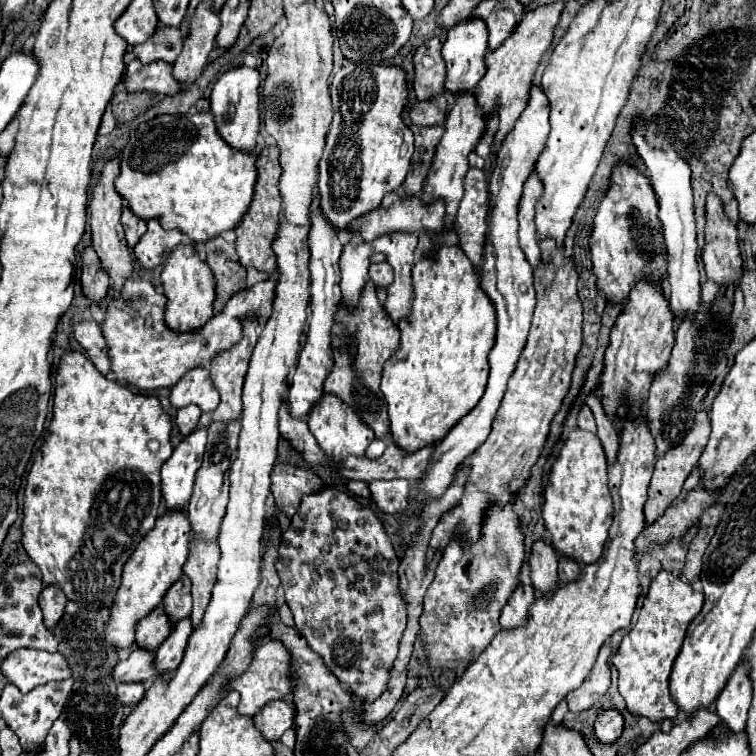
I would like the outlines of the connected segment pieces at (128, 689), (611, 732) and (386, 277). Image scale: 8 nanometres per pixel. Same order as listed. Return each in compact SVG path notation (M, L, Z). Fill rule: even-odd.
M120 683L118 685L118 697L122 699L124 705L132 705L132 707L140 701L144 691L146 691L144 683Z
M608 709L596 717L594 733L600 743L614 743L622 733L622 725L624 725L624 719L622 719L620 711Z
M386 261L370 265L370 279L374 281L376 287L388 287L392 283L392 279L394 279L392 267Z

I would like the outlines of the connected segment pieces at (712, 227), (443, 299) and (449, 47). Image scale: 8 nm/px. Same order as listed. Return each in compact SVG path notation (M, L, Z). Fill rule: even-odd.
M718 195L706 197L706 243L702 249L706 275L716 283L738 283L742 259L738 251L738 229L726 217Z
M456 245L440 247L436 259L420 259L412 269L412 285L414 301L410 315L398 321L400 347L384 363L380 385L388 405L392 439L406 453L436 445L468 411L476 407L488 381L488 349L492 349L496 339L496 313L492 311L492 301L480 291L480 275Z
M466 19L464 23L458 23L448 31L448 37L442 47L442 59L446 63L446 81L444 81L446 93L452 93L456 97L460 93L476 89L478 81L484 77L486 71L484 65L486 47L488 47L488 29L480 19Z

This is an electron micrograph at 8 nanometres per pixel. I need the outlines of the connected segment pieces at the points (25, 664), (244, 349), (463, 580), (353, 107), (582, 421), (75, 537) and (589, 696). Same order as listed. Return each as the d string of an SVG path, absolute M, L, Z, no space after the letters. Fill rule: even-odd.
M18 649L2 661L2 673L22 693L32 691L48 681L62 681L72 675L66 659L60 653Z
M256 315L242 317L242 339L234 347L216 353L216 357L210 361L210 377L212 377L214 387L220 391L220 405L212 413L202 413L202 417L200 417L202 427L208 427L208 423L218 421L218 419L236 419L242 415L242 385L244 385L244 375L248 371L250 355L254 351L256 341L258 341L258 329L256 327L258 327ZM248 321L252 325L246 325Z
M514 503L512 507L508 507L508 511L496 511L496 515L488 519L488 527L484 527L484 539L480 539L476 547L460 547L460 543L448 543L442 561L438 563L436 577L424 597L424 613L420 617L420 637L426 643L430 665L460 671L458 667L468 667L476 659L476 655L484 651L484 647L500 631L498 617L504 603L520 583L518 573L522 561L524 561L524 535L518 527Z
M348 63L332 77L330 95L334 103L334 121L328 131L324 159L320 161L320 179L318 179L320 209L326 221L336 231L346 231L354 219L360 219L362 215L380 207L384 195L396 191L408 173L410 159L414 153L414 135L402 123L402 109L406 105L408 95L406 73L398 67L388 65Z
M582 405L580 407L580 413L578 413L578 427L582 431L590 431L590 433L596 433L596 423L594 423L594 415L590 411L590 407Z
M68 351L60 359L54 387L54 417L24 489L22 545L40 567L44 585L56 583L70 601L88 611L112 607L124 563L158 519L160 467L172 455L170 429L170 415L162 409L158 397L134 393L106 379L82 353Z
M604 645L598 653L598 659L590 671L590 675L584 679L584 683L572 691L566 701L568 701L568 709L574 713L582 713L590 707L594 707L604 693L610 687L610 667L608 667L608 659L610 659L610 647Z

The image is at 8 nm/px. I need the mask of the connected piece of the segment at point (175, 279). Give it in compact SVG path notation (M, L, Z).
M182 243L170 253L162 271L162 285L164 285L164 295L168 299L164 311L164 323L168 325L168 329L176 333L198 331L214 315L212 303L214 303L216 283L212 283L212 271L208 271L208 265L198 259L192 245Z

